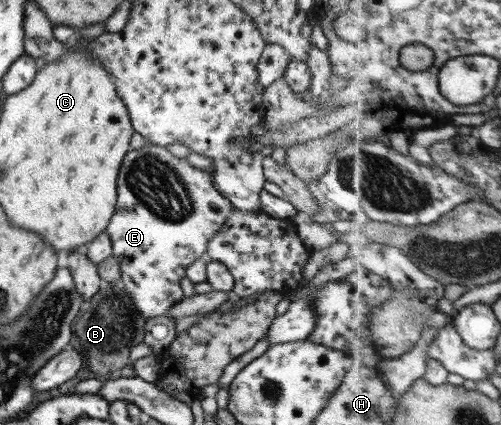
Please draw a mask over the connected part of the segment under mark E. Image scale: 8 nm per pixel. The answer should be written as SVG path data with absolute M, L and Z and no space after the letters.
M146 143L138 149L129 149L119 166L116 183L116 203L113 215L104 230L111 241L111 256L119 263L119 284L131 297L143 319L163 315L171 305L183 299L179 279L187 265L204 258L205 247L231 215L231 202L213 187L207 169L197 169L185 158L169 153L166 146Z

